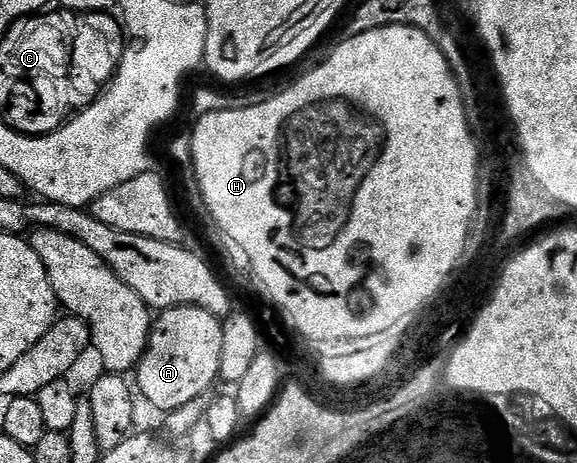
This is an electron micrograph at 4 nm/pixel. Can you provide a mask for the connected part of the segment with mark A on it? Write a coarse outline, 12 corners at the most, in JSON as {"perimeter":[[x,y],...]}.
{"perimeter":[[157,313],[136,369],[167,414],[219,379],[222,323]]}

